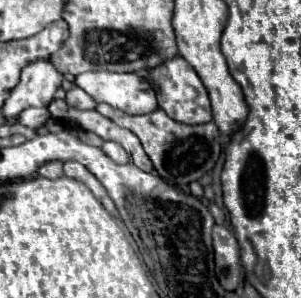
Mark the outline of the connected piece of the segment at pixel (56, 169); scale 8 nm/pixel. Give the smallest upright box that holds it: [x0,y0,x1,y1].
[38,162,64,178]

